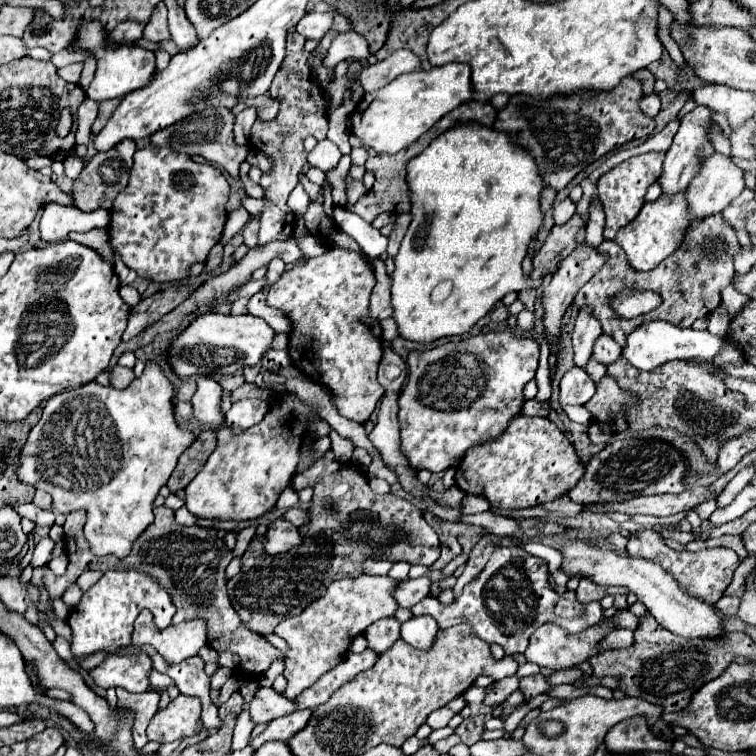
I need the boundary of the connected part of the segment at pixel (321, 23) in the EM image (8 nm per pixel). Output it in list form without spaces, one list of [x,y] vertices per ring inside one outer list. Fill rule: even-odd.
[[[328,11],[328,13],[306,13],[296,29],[300,35],[304,35],[306,39],[314,39],[314,41],[320,41],[332,27],[334,23],[334,13]]]

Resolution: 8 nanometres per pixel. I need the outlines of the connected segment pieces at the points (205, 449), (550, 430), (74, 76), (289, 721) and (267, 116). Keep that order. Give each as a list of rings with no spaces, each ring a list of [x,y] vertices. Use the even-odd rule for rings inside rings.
[[[196,439],[192,447],[180,455],[176,469],[168,479],[168,487],[172,493],[184,489],[194,479],[194,475],[202,469],[214,447],[216,447],[216,439]]]
[[[514,417],[508,429],[498,437],[490,439],[486,443],[480,443],[478,447],[472,447],[464,455],[464,467],[462,461],[456,467],[456,485],[468,493],[468,495],[482,495],[490,501],[492,507],[498,509],[526,509],[536,507],[542,503],[548,503],[564,495],[578,485],[578,481],[584,475],[584,463],[574,451],[574,445],[566,435],[546,417]]]
[[[72,63],[68,67],[62,67],[60,69],[60,77],[66,79],[66,81],[78,81],[80,79],[80,73],[82,73],[82,63]]]
[[[306,709],[306,711],[294,711],[290,715],[284,715],[284,717],[278,717],[274,721],[270,721],[270,725],[256,737],[252,739],[252,747],[260,747],[262,743],[270,741],[270,739],[280,739],[280,741],[286,741],[290,739],[290,735],[302,731],[302,727],[306,727],[306,723],[310,721],[310,715],[312,715],[314,709]]]
[[[256,97],[256,99],[250,99],[246,105],[250,105],[250,107],[256,107],[256,111],[258,111],[258,119],[262,119],[262,121],[270,121],[270,119],[274,119],[276,117],[276,113],[278,113],[278,101],[274,101],[272,97]]]

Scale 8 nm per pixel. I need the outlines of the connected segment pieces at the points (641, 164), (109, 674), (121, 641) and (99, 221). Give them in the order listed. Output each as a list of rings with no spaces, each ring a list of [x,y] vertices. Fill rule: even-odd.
[[[644,153],[638,157],[630,157],[624,163],[616,165],[614,169],[610,169],[608,173],[604,173],[598,179],[598,199],[604,207],[606,213],[606,227],[604,227],[604,239],[614,239],[614,235],[626,227],[626,223],[634,221],[634,217],[638,215],[638,211],[644,205],[644,195],[648,191],[648,187],[658,179],[658,175],[662,173],[662,163],[664,163],[664,153]]]
[[[134,651],[128,655],[108,655],[106,661],[90,671],[96,685],[110,689],[110,687],[124,687],[132,693],[146,691],[150,687],[148,675],[152,671],[152,657],[142,651]]]
[[[106,571],[98,583],[84,591],[80,603],[72,609],[68,625],[72,627],[72,655],[92,655],[98,651],[114,651],[122,645],[130,645],[134,619],[142,609],[150,609],[158,627],[168,627],[174,615],[174,605],[170,595],[152,579],[138,571]]]
[[[48,203],[40,219],[40,237],[44,243],[56,243],[66,239],[72,231],[90,231],[94,227],[108,227],[110,211],[97,209],[90,213],[78,211],[76,207],[66,207],[58,203]]]

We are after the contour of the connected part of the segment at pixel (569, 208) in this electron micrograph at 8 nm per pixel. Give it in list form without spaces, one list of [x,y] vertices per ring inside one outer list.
[[[564,199],[564,201],[558,203],[556,209],[554,209],[554,221],[556,221],[558,225],[562,225],[562,223],[566,223],[574,213],[576,213],[576,205],[574,205],[570,199]]]

